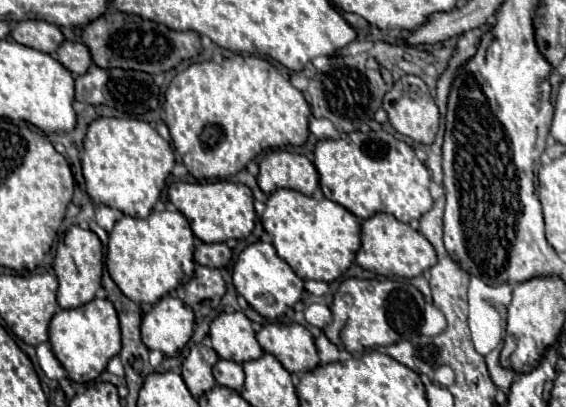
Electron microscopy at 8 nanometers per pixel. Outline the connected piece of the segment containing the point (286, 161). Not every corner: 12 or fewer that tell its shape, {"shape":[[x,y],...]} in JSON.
{"shape":[[270,151],[258,185],[266,195],[314,195],[318,171],[304,155]]}

